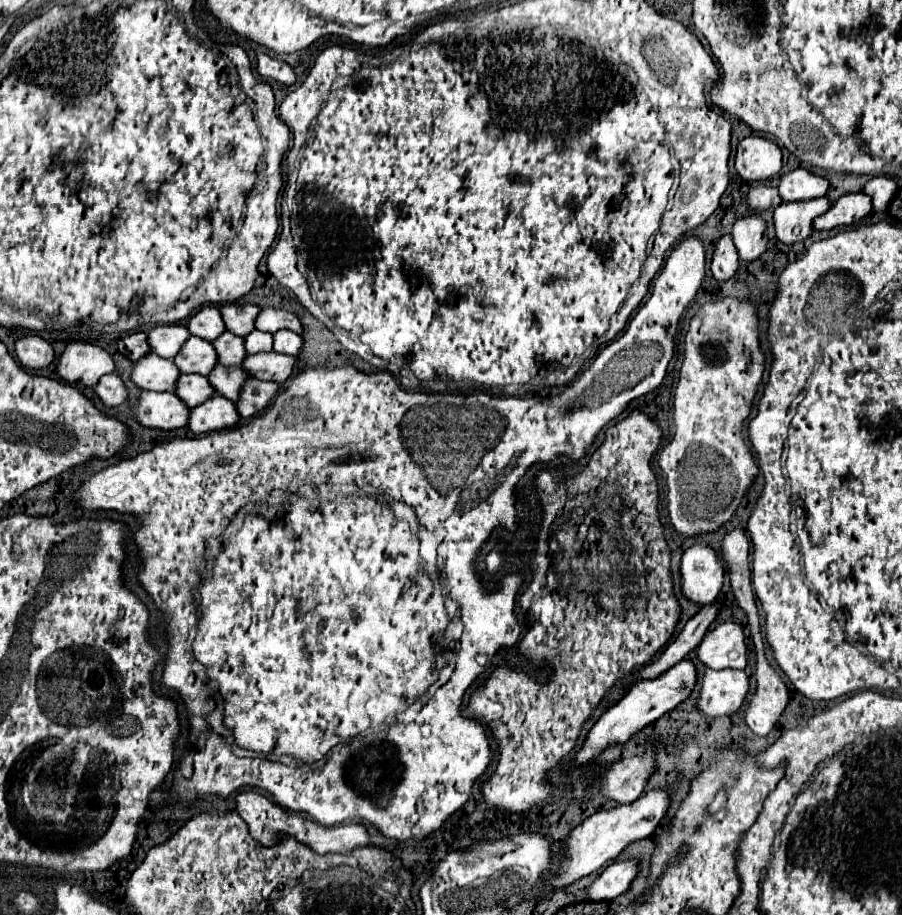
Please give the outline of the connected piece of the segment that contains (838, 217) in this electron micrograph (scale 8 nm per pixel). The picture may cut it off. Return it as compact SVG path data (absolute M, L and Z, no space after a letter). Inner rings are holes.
M844 194L832 204L832 210L820 214L814 222L814 230L832 230L838 226L850 226L858 224L872 212L872 202L866 194Z

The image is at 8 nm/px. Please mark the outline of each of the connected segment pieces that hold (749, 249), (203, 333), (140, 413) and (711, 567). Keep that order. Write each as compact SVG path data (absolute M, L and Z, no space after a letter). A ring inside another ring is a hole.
M746 216L734 222L732 238L740 260L752 262L766 250L766 222L760 216Z
M212 306L202 308L198 314L194 314L188 322L190 336L198 336L202 340L218 338L220 332L224 332L224 322L220 322L220 312Z
M140 392L134 416L144 428L172 430L184 426L188 420L188 406L172 392Z
M698 544L682 554L680 592L698 606L712 604L724 582L724 564L710 546Z

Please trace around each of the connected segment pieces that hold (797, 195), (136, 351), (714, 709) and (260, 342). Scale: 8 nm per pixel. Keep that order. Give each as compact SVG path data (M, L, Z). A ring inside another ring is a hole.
M796 168L782 176L780 184L780 198L784 202L794 202L794 200L812 200L826 196L828 190L828 180L806 170L806 168Z
M134 332L134 334L126 334L120 340L116 340L118 350L130 358L132 362L136 362L136 358L142 358L144 354L148 354L148 342L146 342L146 334L144 332Z
M706 670L702 678L700 696L696 700L698 712L718 718L740 710L748 694L748 676L738 670Z
M254 330L244 338L244 348L248 354L268 352L268 350L272 350L272 334L264 334L264 332Z

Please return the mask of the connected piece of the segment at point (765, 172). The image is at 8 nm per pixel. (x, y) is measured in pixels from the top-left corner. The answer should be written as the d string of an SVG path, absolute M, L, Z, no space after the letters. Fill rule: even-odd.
M748 136L738 144L736 170L746 182L768 180L782 170L782 152L772 140Z

